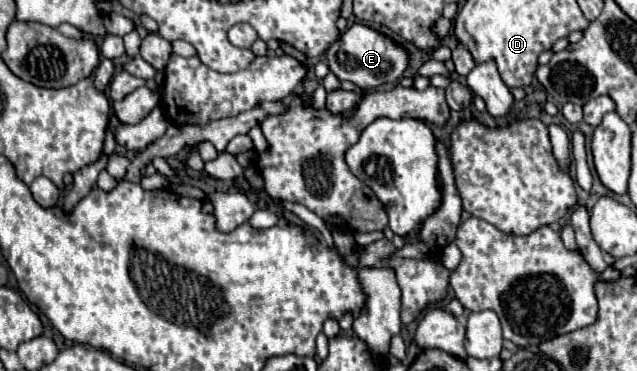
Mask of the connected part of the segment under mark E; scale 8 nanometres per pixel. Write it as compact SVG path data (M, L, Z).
M355 23L327 49L327 63L329 63L329 69L339 79L347 79L355 83L359 89L377 89L379 85L399 81L399 77L407 69L409 51L403 43L397 43L391 37L385 37L383 33L363 23Z

